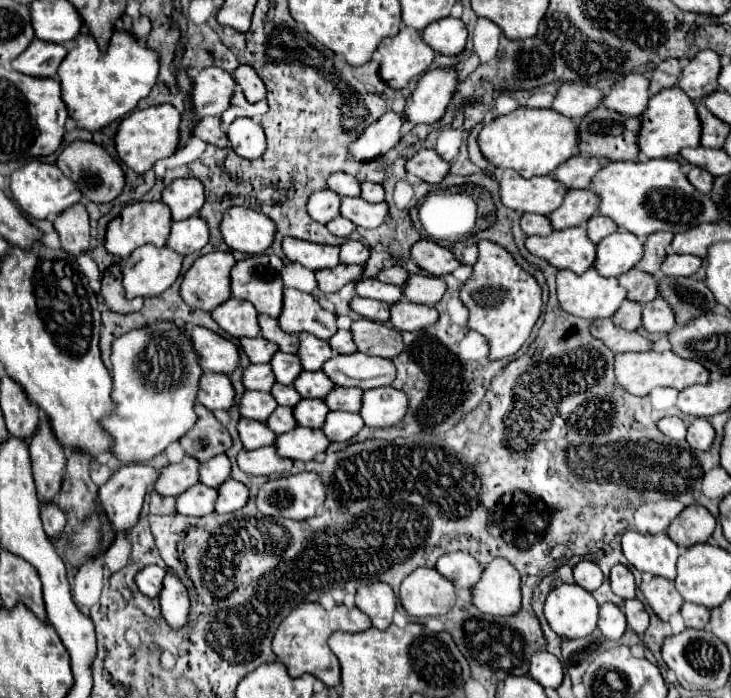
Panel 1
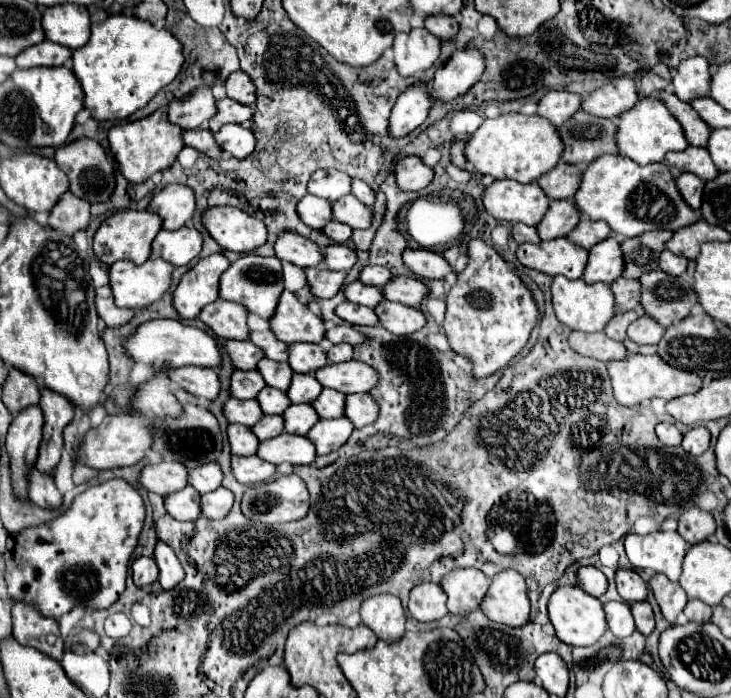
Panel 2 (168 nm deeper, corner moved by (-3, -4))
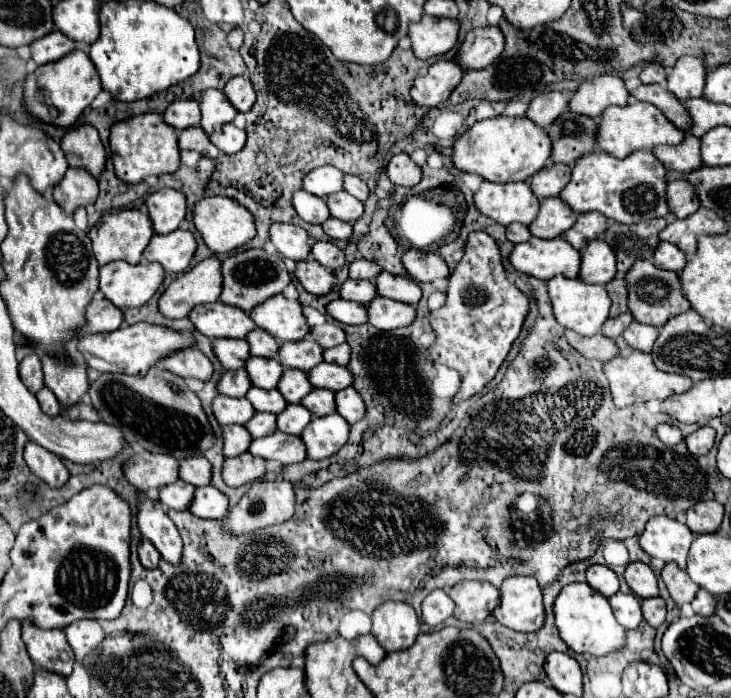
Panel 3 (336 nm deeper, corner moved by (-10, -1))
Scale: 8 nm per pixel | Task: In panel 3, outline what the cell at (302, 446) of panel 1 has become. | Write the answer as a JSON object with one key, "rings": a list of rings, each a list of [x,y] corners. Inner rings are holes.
{"rings":[[[274,431],[272,435],[254,439],[248,447],[248,453],[262,459],[272,459],[282,465],[300,463],[306,459],[306,449],[300,437],[290,437],[282,431]]]}

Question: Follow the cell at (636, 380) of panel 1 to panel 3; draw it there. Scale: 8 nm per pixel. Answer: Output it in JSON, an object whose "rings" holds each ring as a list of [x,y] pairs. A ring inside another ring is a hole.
{"rings":[[[634,351],[628,359],[614,357],[614,359],[606,361],[604,363],[604,375],[610,383],[610,393],[612,393],[616,407],[626,407],[626,405],[632,405],[634,401],[648,401],[648,399],[664,401],[672,393],[682,393],[682,391],[690,389],[690,383],[692,383],[688,377],[670,379],[668,377],[670,373],[662,373],[654,367],[648,353],[638,353],[638,351]]]}

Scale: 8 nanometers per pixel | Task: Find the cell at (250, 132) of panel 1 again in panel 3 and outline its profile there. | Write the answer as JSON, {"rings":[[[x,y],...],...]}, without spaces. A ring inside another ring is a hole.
{"rings":[[[224,123],[218,129],[214,129],[214,133],[210,135],[210,141],[214,141],[214,145],[222,153],[232,155],[232,153],[238,153],[246,143],[246,131],[234,127],[232,123]]]}

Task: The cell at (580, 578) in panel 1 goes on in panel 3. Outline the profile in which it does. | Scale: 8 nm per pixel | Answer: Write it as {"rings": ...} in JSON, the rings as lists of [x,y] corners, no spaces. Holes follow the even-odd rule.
{"rings":[[[592,565],[592,567],[588,567],[586,579],[588,579],[588,583],[590,583],[596,591],[600,591],[600,593],[606,595],[606,597],[618,593],[618,577],[616,577],[616,573],[614,573],[612,569],[608,569],[606,565]]]}

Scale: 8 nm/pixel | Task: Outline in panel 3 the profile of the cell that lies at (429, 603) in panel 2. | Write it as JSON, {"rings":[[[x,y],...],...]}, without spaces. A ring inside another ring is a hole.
{"rings":[[[442,589],[430,593],[422,603],[422,619],[430,627],[442,625],[452,615],[452,611],[454,611],[454,601]]]}

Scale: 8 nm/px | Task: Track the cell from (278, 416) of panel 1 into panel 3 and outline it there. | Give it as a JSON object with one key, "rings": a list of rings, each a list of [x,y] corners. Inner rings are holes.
{"rings":[[[256,413],[248,423],[244,423],[244,427],[248,429],[248,433],[254,439],[270,435],[270,433],[276,431],[276,415],[272,415],[272,413]]]}

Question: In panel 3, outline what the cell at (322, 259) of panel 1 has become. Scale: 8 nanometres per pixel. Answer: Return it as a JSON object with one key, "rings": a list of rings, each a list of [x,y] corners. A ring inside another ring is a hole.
{"rings":[[[272,223],[270,225],[270,241],[276,251],[292,261],[304,261],[310,255],[310,237],[308,233],[290,223]]]}

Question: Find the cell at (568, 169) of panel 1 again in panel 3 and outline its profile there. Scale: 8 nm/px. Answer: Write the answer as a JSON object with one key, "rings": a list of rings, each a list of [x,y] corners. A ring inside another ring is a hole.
{"rings":[[[550,163],[540,173],[530,177],[528,185],[536,197],[558,197],[558,193],[566,187],[566,181],[570,181],[570,167],[562,163]]]}

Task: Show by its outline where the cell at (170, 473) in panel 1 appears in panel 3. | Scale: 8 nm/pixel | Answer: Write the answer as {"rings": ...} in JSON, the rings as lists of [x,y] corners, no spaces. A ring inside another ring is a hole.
{"rings":[[[150,451],[132,455],[128,461],[124,461],[122,471],[124,477],[140,491],[160,489],[162,485],[178,481],[178,461],[174,457]]]}

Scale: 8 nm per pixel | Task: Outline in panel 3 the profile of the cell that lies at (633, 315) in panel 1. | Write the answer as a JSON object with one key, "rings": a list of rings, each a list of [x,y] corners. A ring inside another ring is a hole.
{"rings":[[[622,313],[618,317],[612,317],[608,319],[604,325],[602,325],[602,335],[608,337],[608,339],[616,339],[622,335],[622,331],[634,321],[634,317],[630,317],[630,313]]]}

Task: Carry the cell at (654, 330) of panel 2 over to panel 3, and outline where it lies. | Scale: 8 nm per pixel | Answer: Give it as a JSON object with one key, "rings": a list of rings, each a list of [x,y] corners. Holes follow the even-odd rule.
{"rings":[[[634,321],[624,333],[622,337],[626,339],[626,343],[632,347],[632,349],[638,349],[642,353],[650,353],[656,337],[658,337],[658,329],[650,327],[650,325],[642,325],[638,321]]]}

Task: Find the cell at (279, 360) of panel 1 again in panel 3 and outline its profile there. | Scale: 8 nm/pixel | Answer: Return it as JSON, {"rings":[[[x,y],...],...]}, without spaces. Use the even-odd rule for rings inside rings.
{"rings":[[[250,357],[244,369],[252,385],[260,389],[274,389],[278,385],[278,375],[282,375],[284,371],[276,359],[266,359],[266,357]]]}

